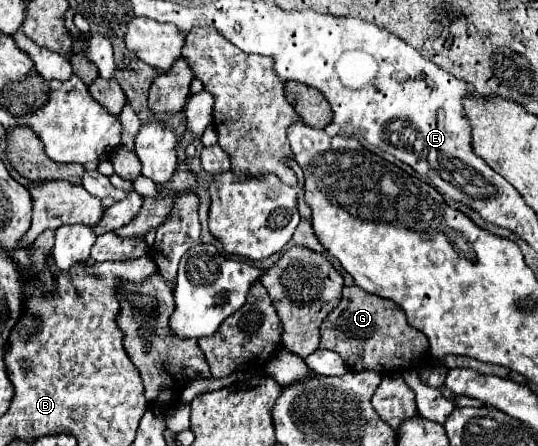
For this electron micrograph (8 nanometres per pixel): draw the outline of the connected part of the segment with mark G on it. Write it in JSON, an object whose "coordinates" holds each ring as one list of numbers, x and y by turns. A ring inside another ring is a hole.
{"coordinates":[[357,285,343,287,343,299,321,323,319,347,339,353,353,371,377,371,381,375,403,375,405,371,433,365,435,361,427,337,409,327,405,313,397,303,371,295]]}

